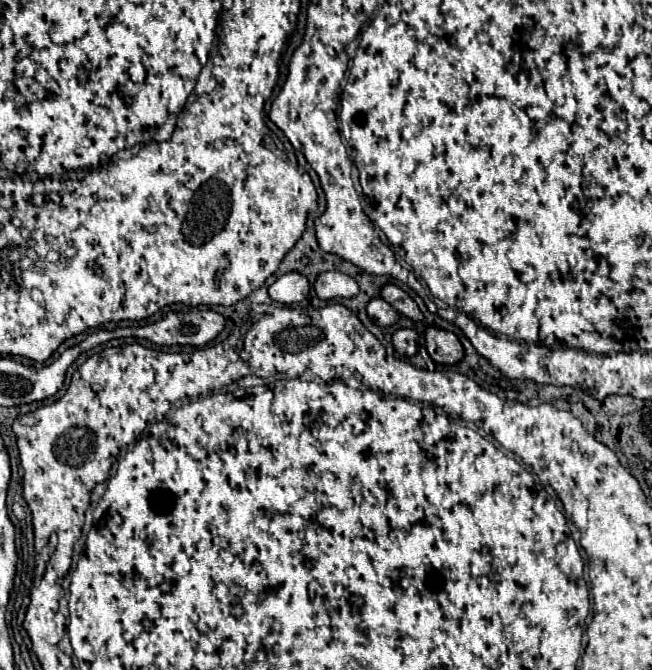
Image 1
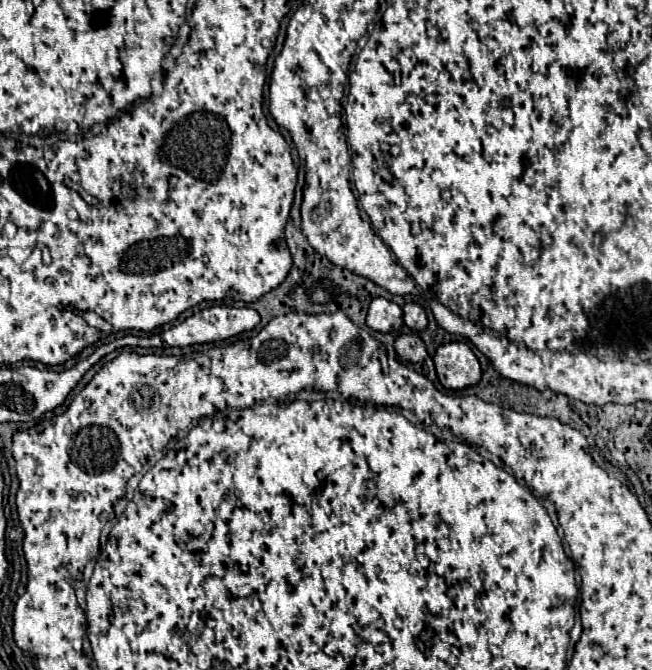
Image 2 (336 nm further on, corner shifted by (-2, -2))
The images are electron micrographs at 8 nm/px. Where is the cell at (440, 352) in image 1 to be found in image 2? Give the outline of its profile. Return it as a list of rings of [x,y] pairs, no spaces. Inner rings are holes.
[[[451,341],[439,345],[433,361],[437,377],[445,389],[463,389],[481,379],[479,361],[467,343]]]

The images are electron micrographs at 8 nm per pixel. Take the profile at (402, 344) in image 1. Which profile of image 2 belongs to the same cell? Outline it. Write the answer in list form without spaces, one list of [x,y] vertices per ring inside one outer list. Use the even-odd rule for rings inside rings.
[[[409,333],[409,335],[399,335],[395,339],[395,351],[403,361],[411,361],[411,363],[419,363],[427,359],[427,349],[421,341],[421,337],[417,333]]]

